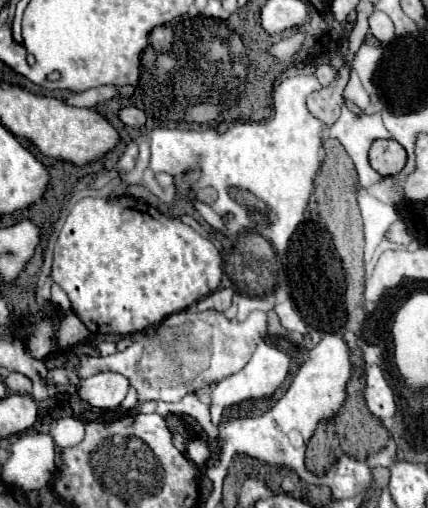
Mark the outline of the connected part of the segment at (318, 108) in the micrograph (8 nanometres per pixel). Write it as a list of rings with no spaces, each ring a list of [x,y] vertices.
[[[341,69],[337,79],[329,87],[323,87],[319,93],[313,93],[307,99],[309,111],[317,119],[321,119],[327,129],[339,117],[339,111],[341,111],[341,105],[343,105],[343,89],[347,85],[347,79],[349,79],[349,69]]]

